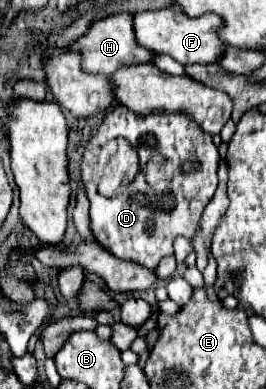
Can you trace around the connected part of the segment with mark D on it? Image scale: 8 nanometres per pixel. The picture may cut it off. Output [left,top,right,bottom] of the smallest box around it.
[83,106,219,268]

